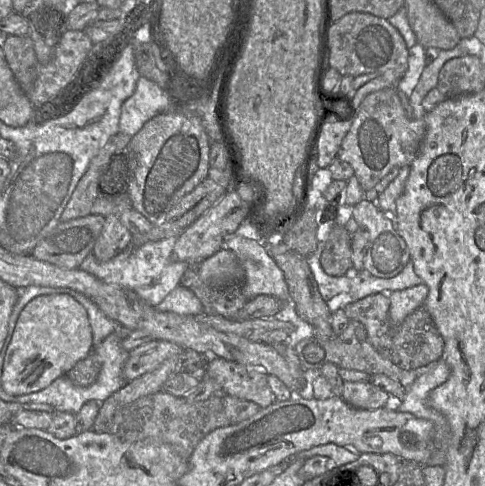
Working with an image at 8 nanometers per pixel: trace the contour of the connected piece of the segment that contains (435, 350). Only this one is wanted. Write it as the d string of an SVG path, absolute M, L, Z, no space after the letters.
M377 293L349 303L343 309L349 320L362 323L369 343L384 358L403 370L415 370L442 358L444 340L436 329L427 310L421 306L409 314L400 324L392 324L389 318L389 297Z

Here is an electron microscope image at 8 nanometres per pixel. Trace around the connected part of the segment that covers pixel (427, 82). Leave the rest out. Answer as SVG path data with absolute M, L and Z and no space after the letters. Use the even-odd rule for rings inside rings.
M458 43L451 50L441 50L437 58L432 63L425 66L420 79L409 98L415 119L424 118L426 112L423 109L422 101L431 89L437 87L439 72L445 62L465 55L465 48L461 47L461 44Z

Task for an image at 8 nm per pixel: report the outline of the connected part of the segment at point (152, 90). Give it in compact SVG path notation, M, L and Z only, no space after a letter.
M140 76L134 93L121 106L119 132L134 136L148 120L170 111L171 101L165 90Z

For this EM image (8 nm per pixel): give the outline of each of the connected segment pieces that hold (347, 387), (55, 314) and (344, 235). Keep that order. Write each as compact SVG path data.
M344 382L342 399L358 409L375 410L392 404L388 393L367 382Z
M44 294L22 310L8 345L1 374L3 390L13 396L38 392L93 351L93 334L84 307L69 294Z
M335 225L330 231L320 257L320 264L329 276L340 277L354 272L351 234L344 226Z

